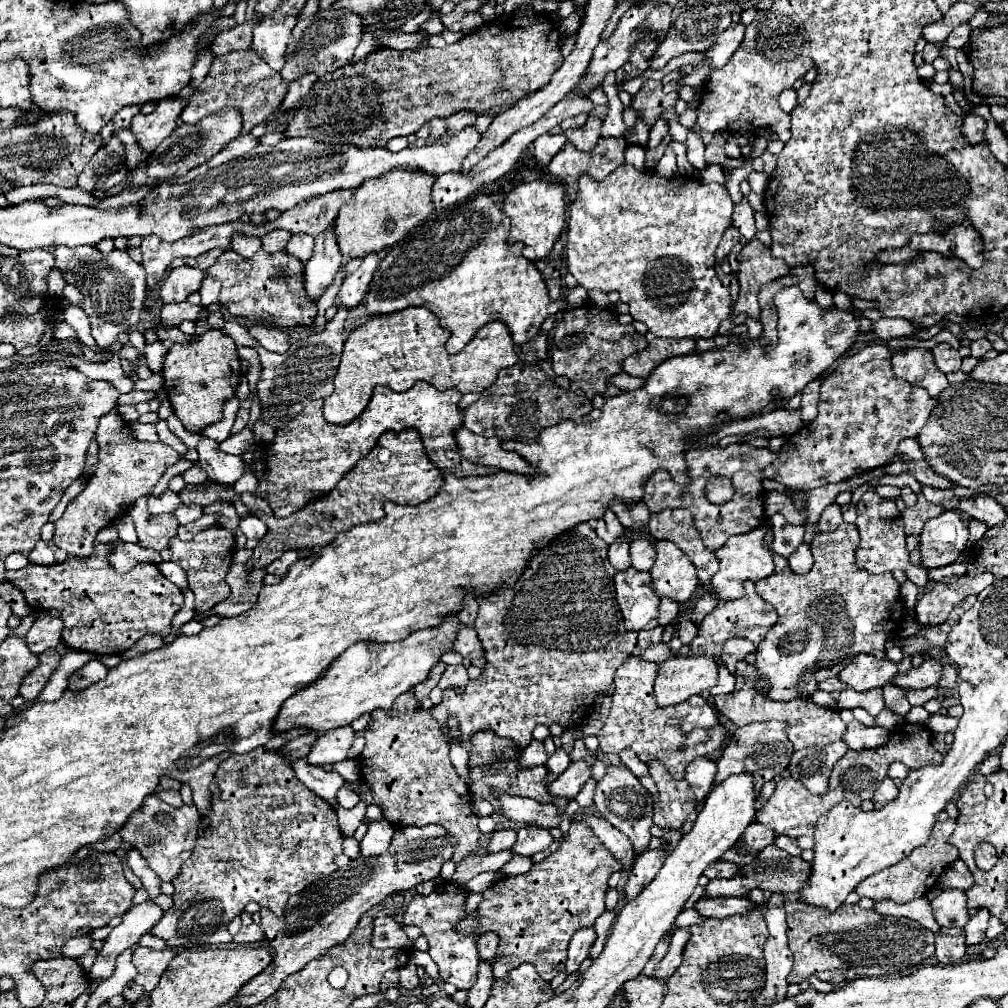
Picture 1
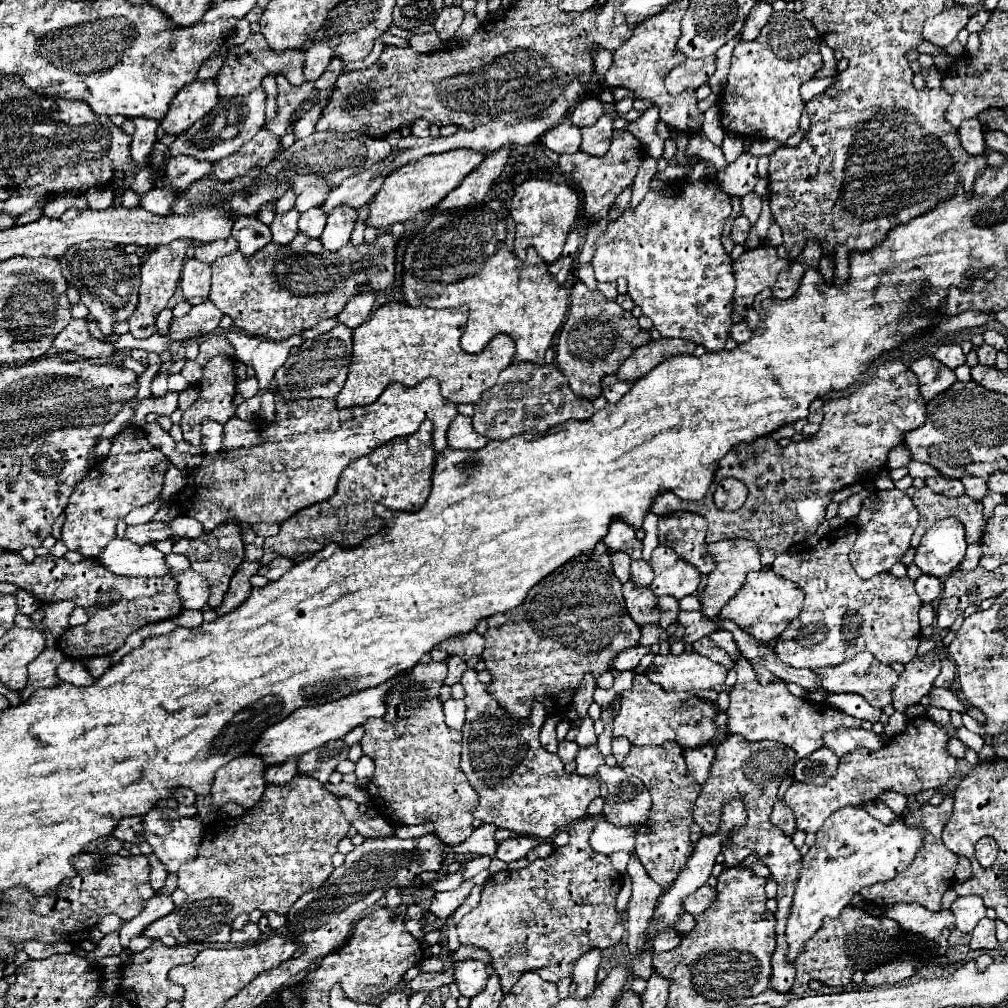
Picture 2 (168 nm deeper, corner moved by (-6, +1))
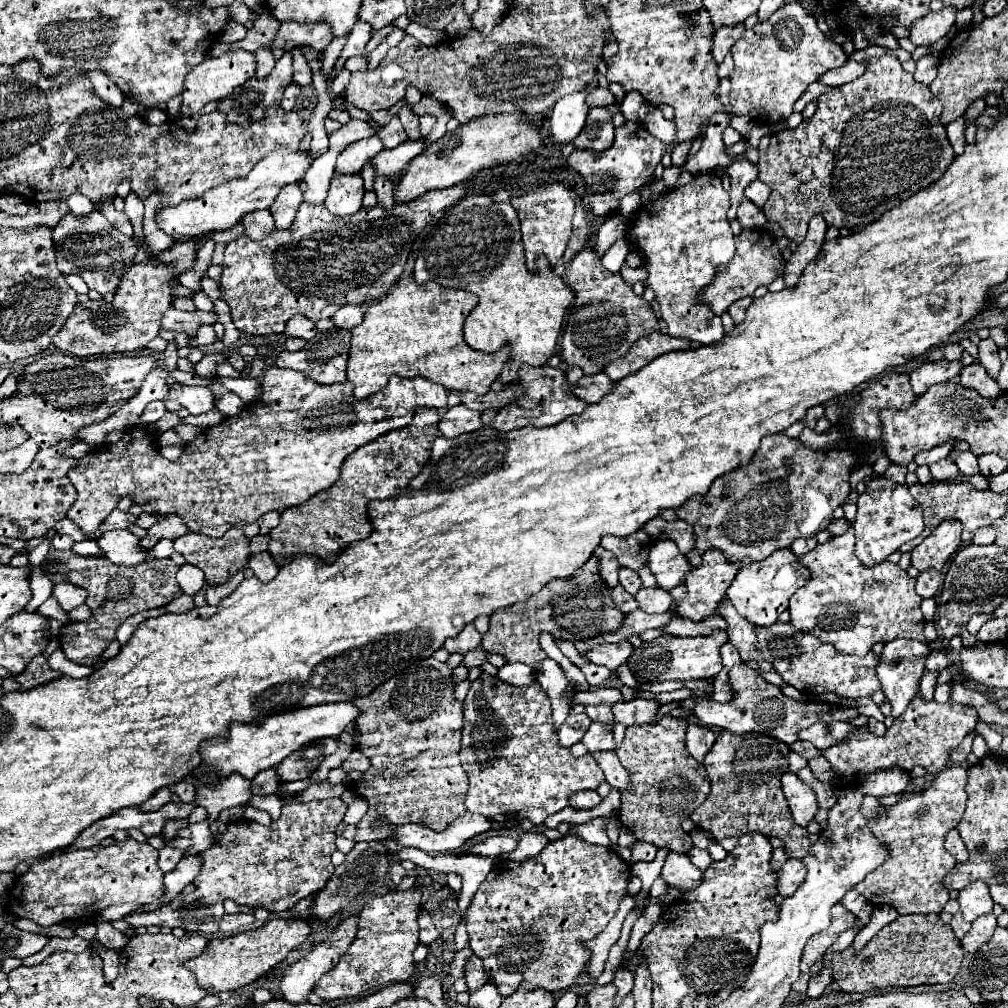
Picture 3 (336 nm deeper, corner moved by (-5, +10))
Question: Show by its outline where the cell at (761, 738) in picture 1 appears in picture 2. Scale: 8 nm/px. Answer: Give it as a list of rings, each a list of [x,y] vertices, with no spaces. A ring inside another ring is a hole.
[[[739,734],[727,736],[717,746],[715,752],[717,752],[717,756],[715,756],[713,766],[711,766],[711,776],[705,782],[701,794],[697,796],[693,818],[703,828],[703,832],[713,832],[713,830],[717,830],[721,806],[729,798],[745,798],[745,804],[749,810],[749,822],[747,822],[745,830],[739,830],[737,834],[733,834],[733,838],[729,838],[729,842],[725,844],[725,850],[723,850],[725,866],[737,866],[743,858],[747,858],[750,854],[757,854],[759,860],[771,870],[771,878],[779,884],[777,898],[775,898],[777,900],[777,912],[775,912],[777,946],[775,946],[775,954],[771,960],[771,966],[773,966],[771,988],[775,992],[789,992],[793,986],[793,980],[795,980],[795,964],[787,960],[785,926],[787,926],[787,918],[789,918],[789,910],[791,910],[791,902],[793,902],[793,890],[797,884],[797,876],[799,876],[799,870],[803,864],[801,864],[801,854],[793,846],[791,838],[783,836],[777,828],[771,826],[769,814],[771,814],[771,808],[777,800],[779,784],[783,782],[785,776],[791,774],[791,770],[797,762],[797,756],[785,744],[769,742],[769,740],[749,742],[749,740],[741,738]]]

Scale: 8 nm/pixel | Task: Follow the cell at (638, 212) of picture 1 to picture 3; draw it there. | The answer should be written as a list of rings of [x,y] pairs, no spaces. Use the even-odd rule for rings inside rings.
[[[704,173],[696,175],[688,185],[666,191],[660,199],[640,207],[632,219],[632,225],[628,229],[628,241],[632,247],[644,251],[644,269],[648,271],[644,287],[656,291],[656,303],[660,305],[662,319],[666,321],[668,333],[672,337],[698,341],[702,345],[718,343],[724,337],[720,316],[714,315],[708,305],[698,303],[698,293],[712,281],[716,269],[734,257],[734,235],[726,217],[728,209],[730,197],[728,191],[724,191],[722,187],[722,179],[716,173]]]

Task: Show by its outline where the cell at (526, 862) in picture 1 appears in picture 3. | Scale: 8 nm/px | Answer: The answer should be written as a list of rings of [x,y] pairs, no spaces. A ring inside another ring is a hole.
[[[528,831],[520,837],[518,847],[508,855],[512,861],[526,861],[530,857],[536,857],[544,847],[548,845],[548,839],[540,831]]]

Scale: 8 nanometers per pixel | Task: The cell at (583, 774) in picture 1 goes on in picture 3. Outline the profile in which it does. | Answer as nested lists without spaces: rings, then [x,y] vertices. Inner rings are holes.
[[[594,721],[594,723],[590,725],[590,729],[586,731],[582,743],[588,747],[590,753],[614,749],[614,733],[612,733],[612,725],[604,725],[604,723],[600,723],[600,721]]]

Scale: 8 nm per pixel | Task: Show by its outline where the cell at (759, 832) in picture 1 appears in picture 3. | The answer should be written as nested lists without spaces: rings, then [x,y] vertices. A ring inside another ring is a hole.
[[[788,771],[782,775],[782,791],[788,799],[794,821],[800,827],[806,827],[818,813],[818,801],[812,787],[806,785],[796,773]]]

